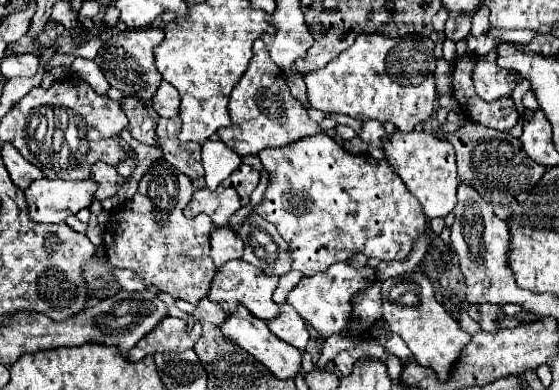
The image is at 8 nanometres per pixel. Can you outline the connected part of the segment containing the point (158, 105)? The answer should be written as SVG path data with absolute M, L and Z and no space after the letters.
M162 81L150 105L160 117L176 117L180 111L180 95L168 81Z

